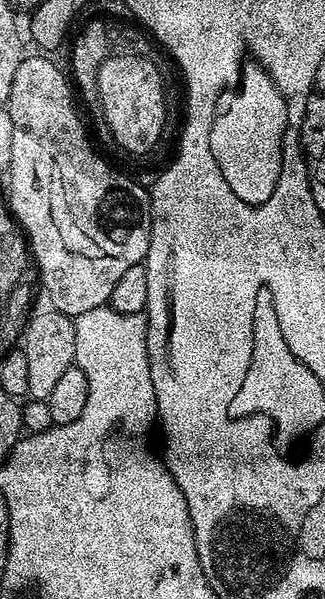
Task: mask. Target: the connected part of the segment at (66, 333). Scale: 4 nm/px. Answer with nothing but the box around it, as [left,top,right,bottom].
[21,294,77,400]

